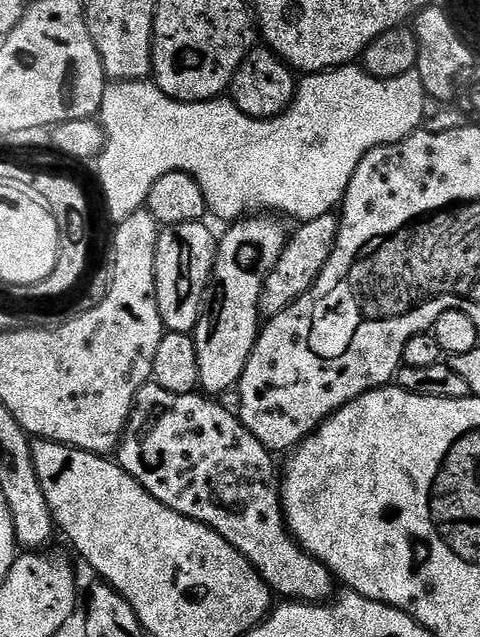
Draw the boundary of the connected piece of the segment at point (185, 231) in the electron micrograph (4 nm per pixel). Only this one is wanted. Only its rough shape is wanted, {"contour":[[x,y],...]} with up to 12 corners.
{"contour":[[200,222],[160,228],[166,331],[197,330],[219,242]]}

